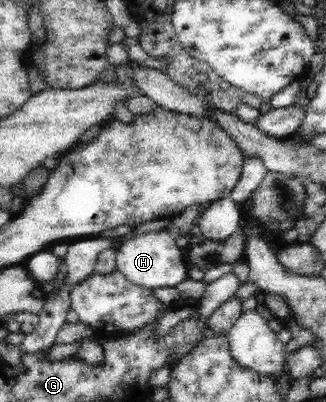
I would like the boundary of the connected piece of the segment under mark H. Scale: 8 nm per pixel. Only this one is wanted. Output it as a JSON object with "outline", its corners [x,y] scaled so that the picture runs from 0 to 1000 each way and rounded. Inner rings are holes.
{"outline":[[[503,570],[442,577],[433,585],[417,585],[405,595],[383,595],[383,600],[365,609],[362,619],[356,619],[356,672],[380,682],[405,704],[429,714],[460,721],[485,719],[485,714],[497,714],[500,719],[509,714],[540,716],[540,709],[549,709],[555,699],[577,692],[574,679],[580,664],[567,647],[564,622],[537,619],[534,592],[537,587],[531,582],[521,582],[512,570]]]}

